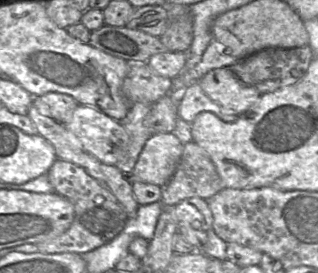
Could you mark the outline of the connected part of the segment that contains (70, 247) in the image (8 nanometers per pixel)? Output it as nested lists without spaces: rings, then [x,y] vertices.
[[[57,158],[47,172],[54,193],[67,198],[74,206],[74,218],[66,232],[44,242],[37,243],[39,253],[85,254],[113,240],[125,227],[129,217],[117,200],[83,168]]]

